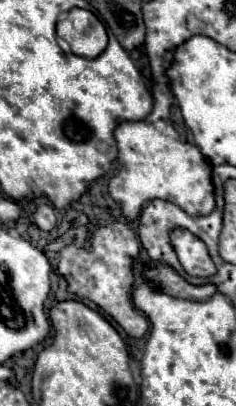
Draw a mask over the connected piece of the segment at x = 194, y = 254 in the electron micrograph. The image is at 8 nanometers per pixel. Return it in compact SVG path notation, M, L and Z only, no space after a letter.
M174 229L172 231L172 245L174 245L178 259L188 275L210 277L216 273L216 267L214 267L212 259L208 257L206 245L192 233L188 233L184 229Z

